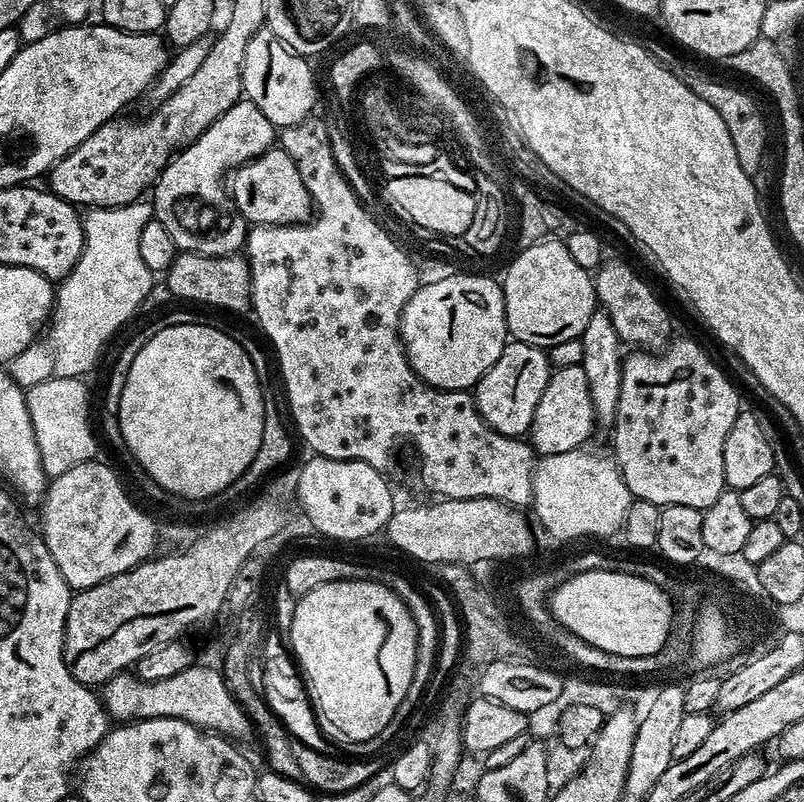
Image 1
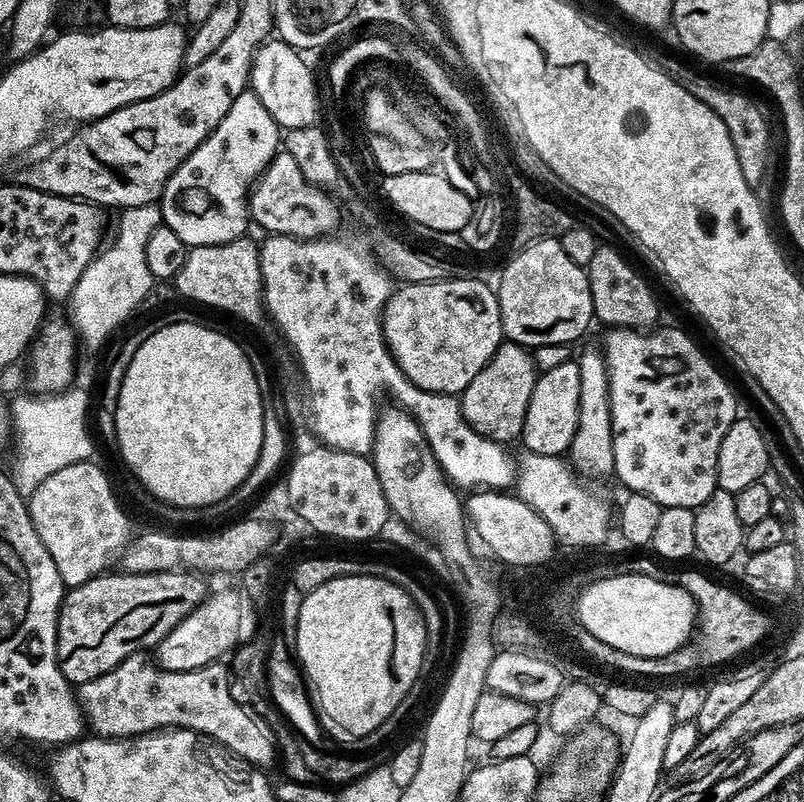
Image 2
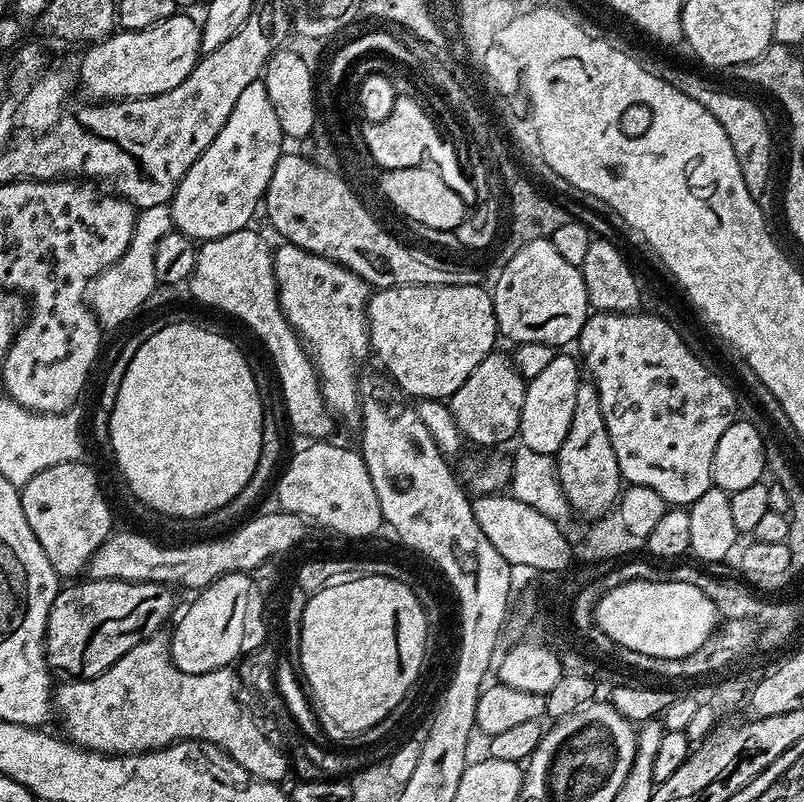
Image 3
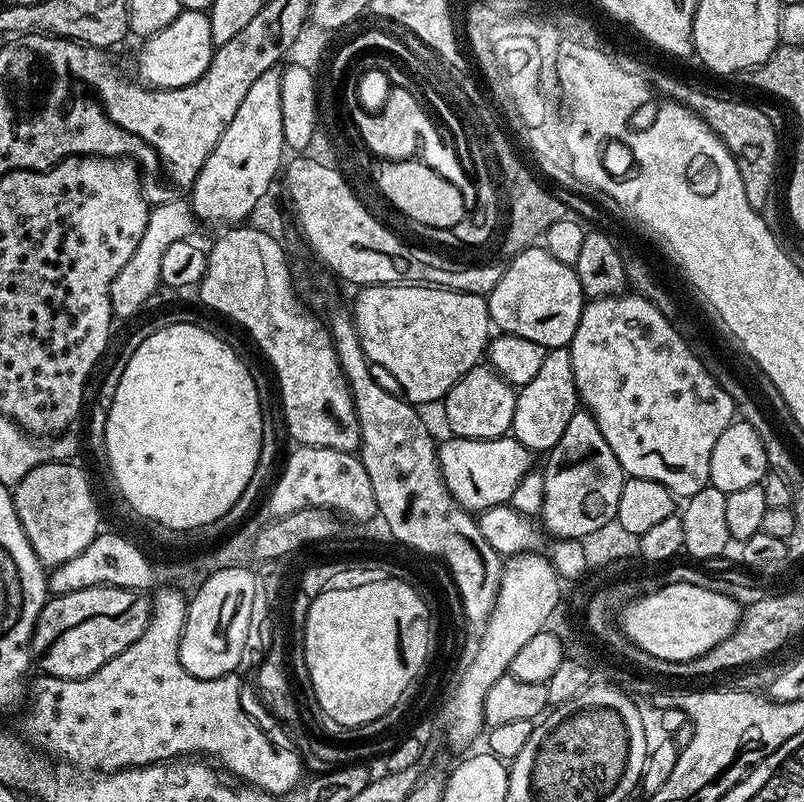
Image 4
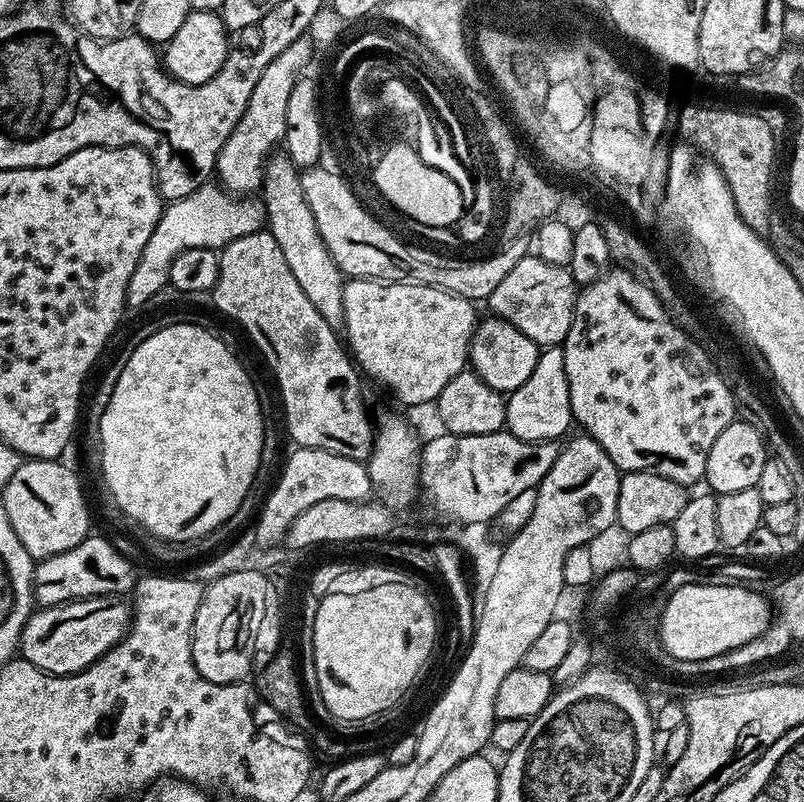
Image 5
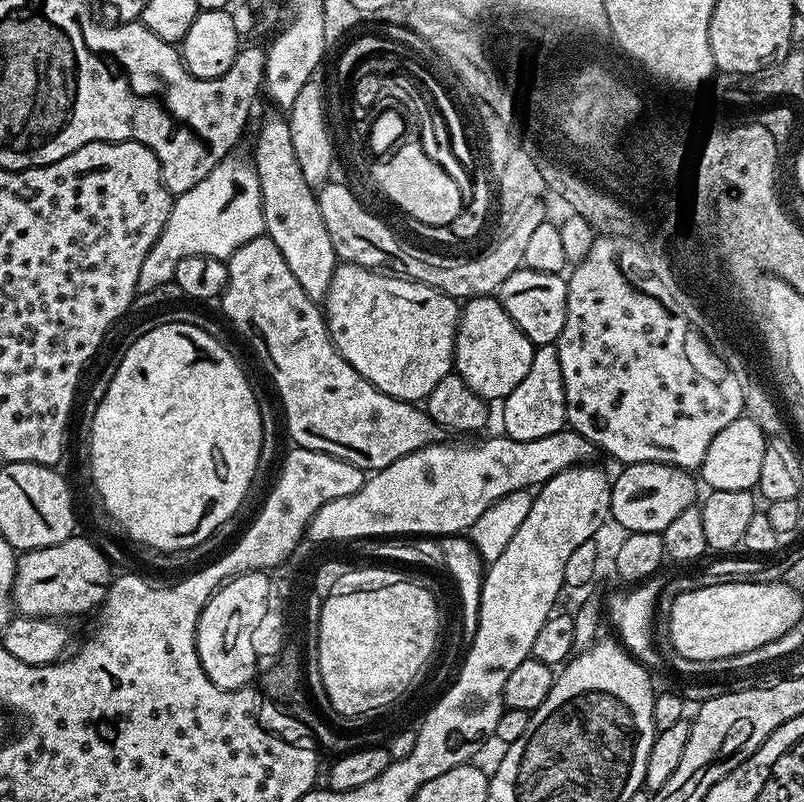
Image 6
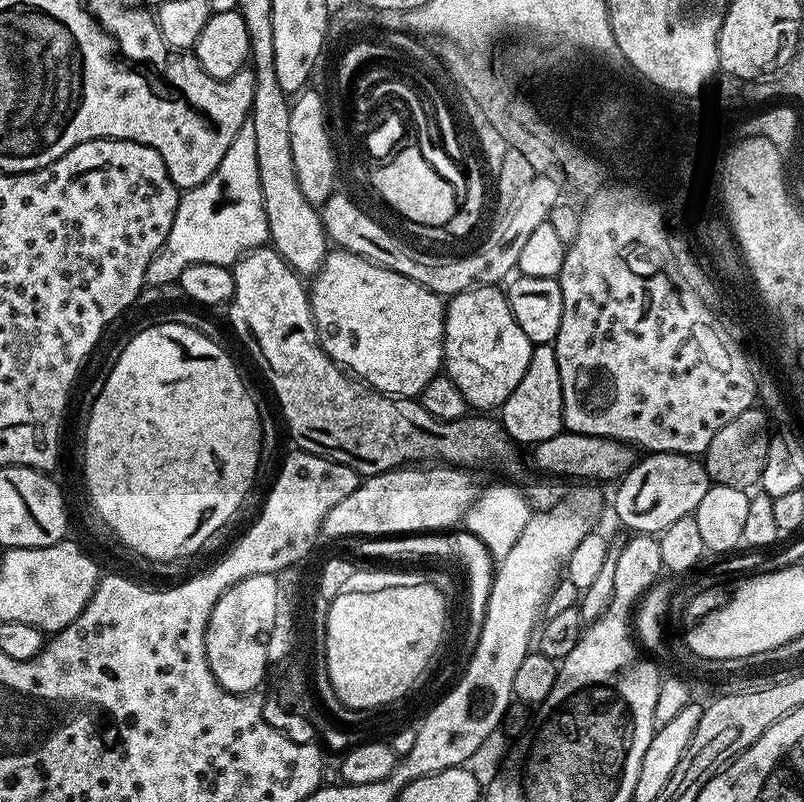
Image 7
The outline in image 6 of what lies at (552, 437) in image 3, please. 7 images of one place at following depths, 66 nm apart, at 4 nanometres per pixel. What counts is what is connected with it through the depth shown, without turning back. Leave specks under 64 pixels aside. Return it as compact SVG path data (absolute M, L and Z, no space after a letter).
M555 344L539 345L532 353L530 370L526 370L526 378L510 390L510 394L502 401L504 408L503 431L511 440L533 440L546 438L546 434L554 434L566 426L566 394L562 382L562 366L558 362L558 350Z

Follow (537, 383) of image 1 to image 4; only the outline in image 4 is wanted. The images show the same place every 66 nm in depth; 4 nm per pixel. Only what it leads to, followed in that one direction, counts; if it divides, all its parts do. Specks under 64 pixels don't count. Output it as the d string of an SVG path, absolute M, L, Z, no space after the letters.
M487 363L475 364L450 390L442 401L444 420L448 423L452 436L461 436L467 440L485 440L498 438L511 433L514 422L514 406L517 389L496 373L496 369Z

